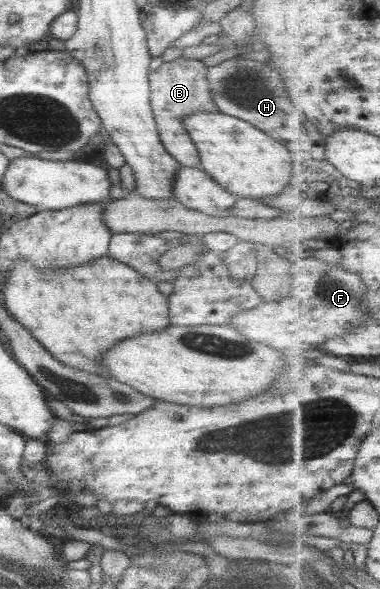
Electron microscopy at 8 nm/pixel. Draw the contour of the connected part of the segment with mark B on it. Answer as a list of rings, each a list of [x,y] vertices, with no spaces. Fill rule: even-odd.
[[[201,52],[187,53],[170,62],[162,62],[158,68],[150,70],[148,76],[149,106],[155,121],[155,130],[162,147],[180,166],[199,168],[197,149],[183,128],[181,119],[191,113],[205,111],[214,113],[216,107],[208,95],[204,78]]]

